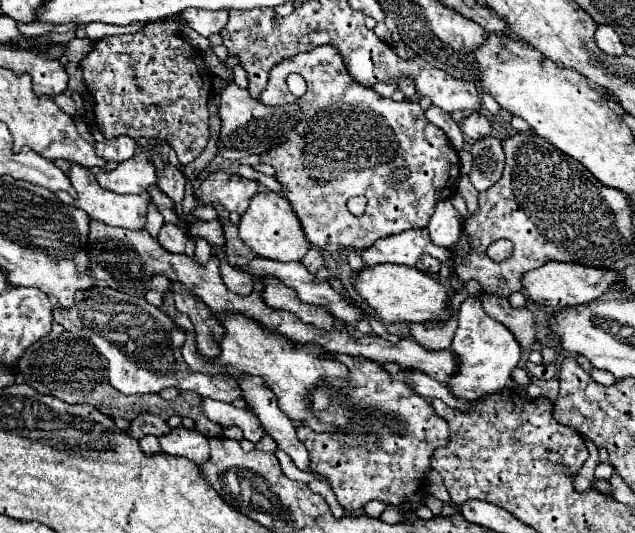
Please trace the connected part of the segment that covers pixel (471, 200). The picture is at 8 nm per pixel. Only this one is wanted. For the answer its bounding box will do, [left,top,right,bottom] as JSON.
[457,176,479,212]

